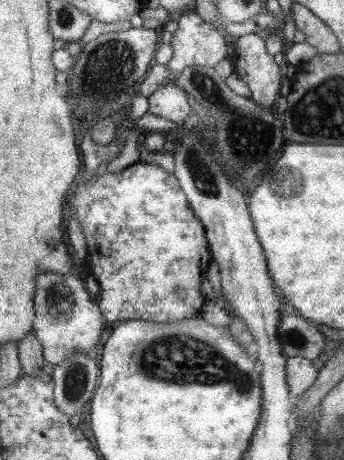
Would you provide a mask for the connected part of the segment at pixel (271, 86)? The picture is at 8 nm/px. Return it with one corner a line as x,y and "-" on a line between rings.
244,34
234,41
234,71
250,89
250,100
262,107
276,100
280,68
268,56
263,36

